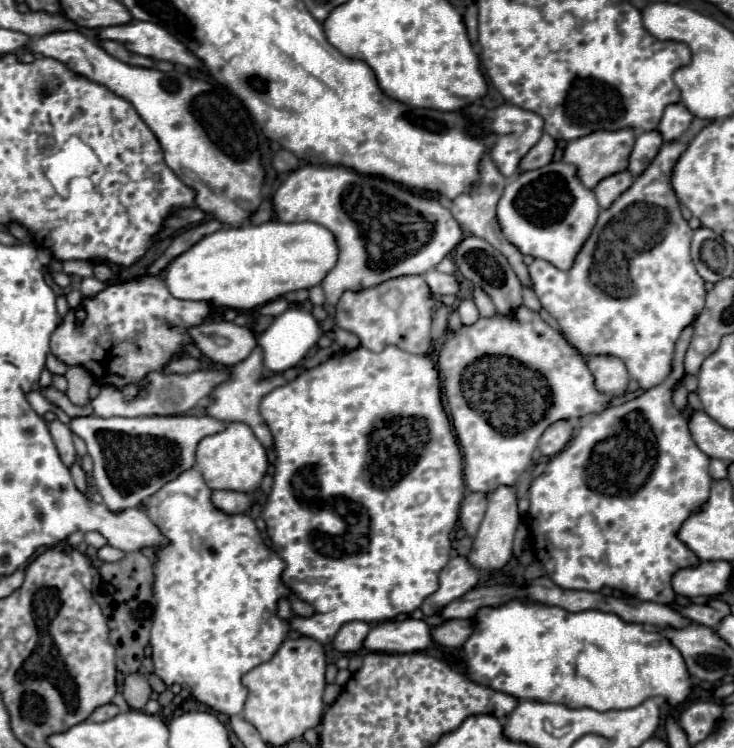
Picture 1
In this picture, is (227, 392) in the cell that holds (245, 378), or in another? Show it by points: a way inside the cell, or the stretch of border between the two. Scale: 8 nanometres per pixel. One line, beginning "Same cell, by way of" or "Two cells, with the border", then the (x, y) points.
Same cell, by way of (238, 388)

